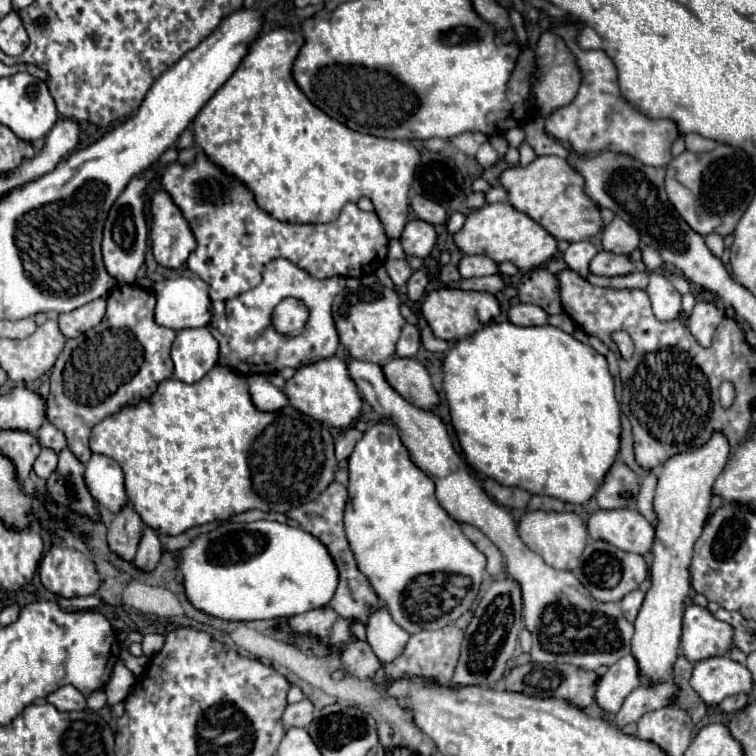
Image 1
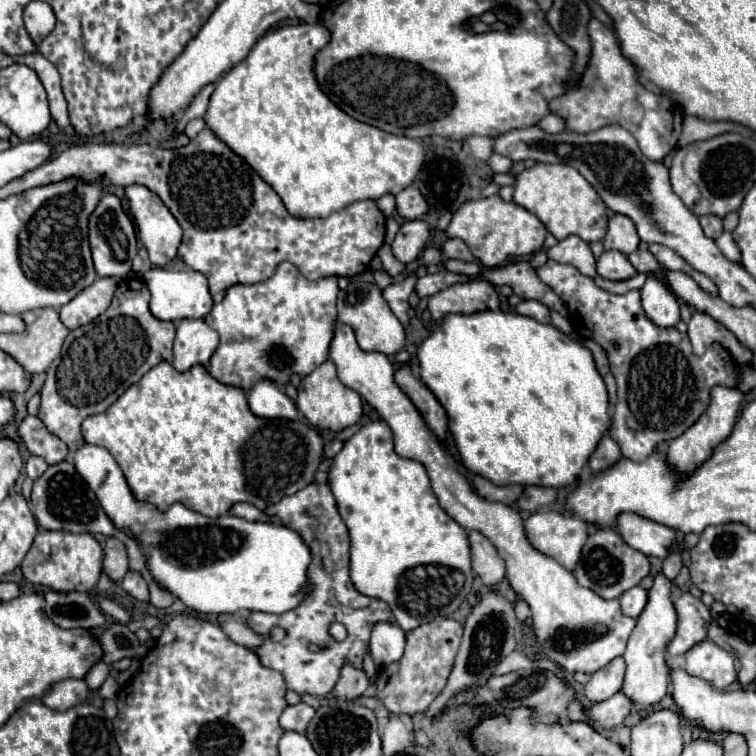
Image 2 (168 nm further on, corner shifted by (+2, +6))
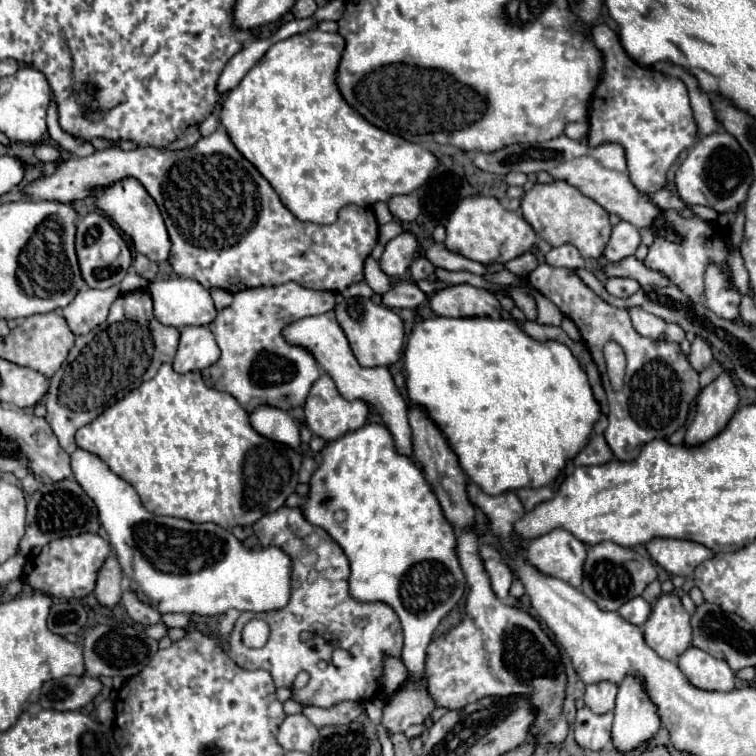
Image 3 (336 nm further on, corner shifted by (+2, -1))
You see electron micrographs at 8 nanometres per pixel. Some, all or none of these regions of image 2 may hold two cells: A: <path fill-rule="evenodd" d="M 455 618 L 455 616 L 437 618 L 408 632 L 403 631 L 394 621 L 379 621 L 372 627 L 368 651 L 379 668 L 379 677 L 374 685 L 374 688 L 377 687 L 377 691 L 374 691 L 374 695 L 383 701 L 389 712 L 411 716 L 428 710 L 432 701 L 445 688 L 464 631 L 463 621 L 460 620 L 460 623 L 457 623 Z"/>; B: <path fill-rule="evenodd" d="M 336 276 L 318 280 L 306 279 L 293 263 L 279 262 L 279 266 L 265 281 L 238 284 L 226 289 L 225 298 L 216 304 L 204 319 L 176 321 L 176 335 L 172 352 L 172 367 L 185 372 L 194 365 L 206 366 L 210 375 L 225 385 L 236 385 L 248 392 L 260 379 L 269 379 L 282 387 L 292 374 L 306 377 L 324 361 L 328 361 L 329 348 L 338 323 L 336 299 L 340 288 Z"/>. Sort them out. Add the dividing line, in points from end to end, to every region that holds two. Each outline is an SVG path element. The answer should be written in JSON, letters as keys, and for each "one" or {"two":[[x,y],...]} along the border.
{"A":{"two":[[406,632],[403,654],[397,660],[379,669]]},"B":{"two":[[203,320],[219,336],[218,344],[210,356],[207,366]]}}

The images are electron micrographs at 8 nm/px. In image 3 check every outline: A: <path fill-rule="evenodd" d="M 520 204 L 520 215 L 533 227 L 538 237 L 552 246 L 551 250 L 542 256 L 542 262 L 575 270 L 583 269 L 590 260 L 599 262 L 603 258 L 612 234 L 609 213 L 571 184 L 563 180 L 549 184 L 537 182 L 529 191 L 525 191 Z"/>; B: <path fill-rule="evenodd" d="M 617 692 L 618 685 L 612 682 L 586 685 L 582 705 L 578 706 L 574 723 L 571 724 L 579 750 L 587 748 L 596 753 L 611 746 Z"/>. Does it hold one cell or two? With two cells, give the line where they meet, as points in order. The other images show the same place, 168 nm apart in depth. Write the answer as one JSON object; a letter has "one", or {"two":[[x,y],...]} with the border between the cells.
{"A":{"two":[[552,247],[570,243],[583,258],[588,260]]},"B":{"two":[[581,705],[588,707],[595,713],[613,711]]}}

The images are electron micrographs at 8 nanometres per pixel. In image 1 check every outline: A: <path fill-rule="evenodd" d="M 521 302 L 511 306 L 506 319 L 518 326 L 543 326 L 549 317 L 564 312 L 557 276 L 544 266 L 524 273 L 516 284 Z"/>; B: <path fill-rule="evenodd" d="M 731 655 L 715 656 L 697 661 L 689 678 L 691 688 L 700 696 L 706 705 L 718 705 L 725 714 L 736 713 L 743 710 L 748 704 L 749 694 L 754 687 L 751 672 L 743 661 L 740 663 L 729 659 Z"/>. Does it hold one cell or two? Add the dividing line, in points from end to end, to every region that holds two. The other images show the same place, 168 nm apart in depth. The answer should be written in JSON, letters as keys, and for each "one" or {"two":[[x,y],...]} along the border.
{"A":{"two":[[520,302],[537,304],[549,316]]},"B":{"two":[[749,693],[739,692],[737,694],[730,694],[717,704]]}}

